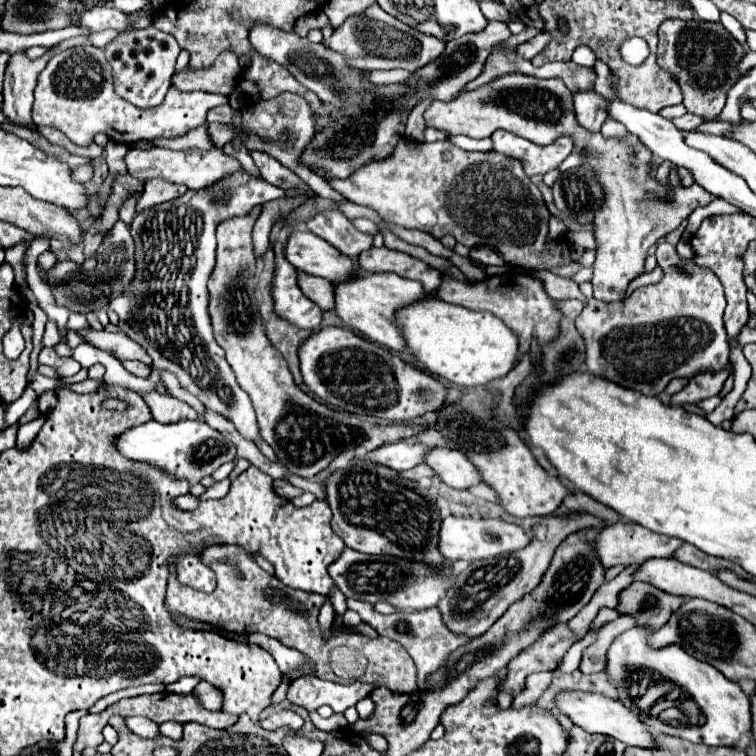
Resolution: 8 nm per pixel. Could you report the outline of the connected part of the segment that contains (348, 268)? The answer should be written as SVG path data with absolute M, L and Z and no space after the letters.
M293 230L285 246L285 258L303 272L311 272L311 276L327 278L329 282L339 282L339 278L351 278L351 274L359 274L359 264L351 258L343 258L339 250L335 250L323 238L307 232Z

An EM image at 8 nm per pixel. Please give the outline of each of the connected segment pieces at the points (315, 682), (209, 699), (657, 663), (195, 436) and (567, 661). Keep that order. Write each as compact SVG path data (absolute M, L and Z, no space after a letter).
M301 676L291 682L287 700L307 708L309 712L317 710L323 704L329 704L334 713L343 713L347 708L355 706L359 700L371 696L375 684L353 682L353 684L335 684L327 680L319 680L315 676Z
M201 682L195 690L197 690L199 700L205 708L209 708L209 710L221 710L223 708L223 696L209 682Z
M631 628L621 634L607 652L607 674L609 682L619 690L619 698L625 704L631 704L631 696L627 694L629 676L635 670L653 670L659 672L663 678L671 680L675 686L689 692L695 704L701 710L703 722L699 726L685 726L685 740L699 742L705 746L733 746L741 740L743 734L751 732L751 706L747 694L741 690L737 682L727 680L719 670L709 666L707 662L699 662L689 656L679 646L667 646L663 650L653 650L647 644L647 632L643 628Z
M155 420L135 426L117 438L117 448L123 456L133 460L145 460L171 472L177 478L185 478L197 484L203 476L209 476L215 468L225 462L233 462L237 456L235 444L227 440L221 432L213 430L203 420L181 420L175 424L159 424Z
M597 632L587 634L583 640L575 642L575 644L569 648L569 652L561 658L557 670L559 670L559 672L573 672L573 670L577 670L577 666L579 666L579 662L581 662L581 652L589 646L589 642L593 642L593 638L597 638Z

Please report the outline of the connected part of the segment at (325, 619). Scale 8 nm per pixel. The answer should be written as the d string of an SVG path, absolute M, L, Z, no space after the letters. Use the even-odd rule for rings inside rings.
M325 600L325 604L321 606L321 614L319 614L319 626L321 626L325 638L329 638L329 628L333 624L333 620L335 620L335 610L329 604L329 600Z

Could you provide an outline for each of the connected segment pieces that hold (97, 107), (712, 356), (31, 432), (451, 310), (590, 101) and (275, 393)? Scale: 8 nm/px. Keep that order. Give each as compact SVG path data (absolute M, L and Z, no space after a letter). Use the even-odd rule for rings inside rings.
M77 46L55 54L39 74L35 86L33 122L39 126L59 128L79 146L93 142L97 132L103 132L121 144L135 144L139 140L153 140L157 136L175 138L187 134L189 130L205 124L211 108L223 104L229 104L229 96L203 91L181 92L171 86L162 104L151 110L141 110L115 94L111 66L105 60L103 50L95 46Z
M661 242L657 245L655 255L657 256L657 264L663 269L663 278L657 282L657 284L651 284L651 286L643 286L643 288L637 288L623 304L603 304L599 300L589 300L583 308L583 312L579 314L577 318L577 330L583 334L585 338L585 346L587 346L587 372L593 374L593 376L599 376L599 378L605 378L605 380L611 380L623 388L629 388L629 390L637 390L645 396L657 396L659 392L665 390L665 386L673 380L673 378L679 378L679 376L685 376L685 378L691 378L699 372L705 372L705 370L711 370L711 372L719 372L721 368L725 368L725 364L729 362L729 346L727 346L727 332L723 328L723 312L725 312L725 296L723 296L723 286L719 282L719 278L703 268L693 264L691 260L686 261L681 258L677 253L677 248L673 244L667 244L667 242Z
M41 416L41 418L37 418L37 420L33 420L33 422L27 422L27 424L23 424L23 426L19 428L19 434L17 434L19 450L25 450L25 448L33 442L33 438L35 438L35 434L39 432L39 428L43 426L43 422L45 422L45 418Z
M429 296L399 310L397 322L401 324L407 348L429 374L463 388L485 386L491 380L503 378L519 356L519 338L515 338L515 332L491 312L467 310Z
M589 90L589 92L575 92L575 114L579 124L589 132L599 132L601 124L607 118L607 110L603 110L603 98Z
M255 206L249 214L245 216L237 216L237 218L229 218L223 224L217 226L217 264L211 272L209 278L209 316L211 316L211 324L213 324L213 332L215 332L215 340L217 344L225 350L227 354L227 362L233 368L239 386L249 394L255 414L257 414L257 422L259 422L259 432L261 438L269 442L269 446L275 450L277 460L291 472L297 474L301 478L313 478L315 474L319 474L321 470L325 470L329 466L329 462L343 450L349 448L363 448L363 450L375 450L383 444L389 442L399 442L403 438L413 438L417 436L423 426L415 426L415 424L369 424L359 420L355 414L345 414L339 410L333 410L321 402L317 402L315 398L311 398L309 394L305 394L293 380L285 358L279 354L279 350L273 348L273 344L269 342L261 316L259 316L259 308L257 308L257 300L253 300L255 296L255 288L257 288L257 276L255 276L255 252L253 252L253 242L251 242L251 232L253 232L253 224L261 214L261 206Z

